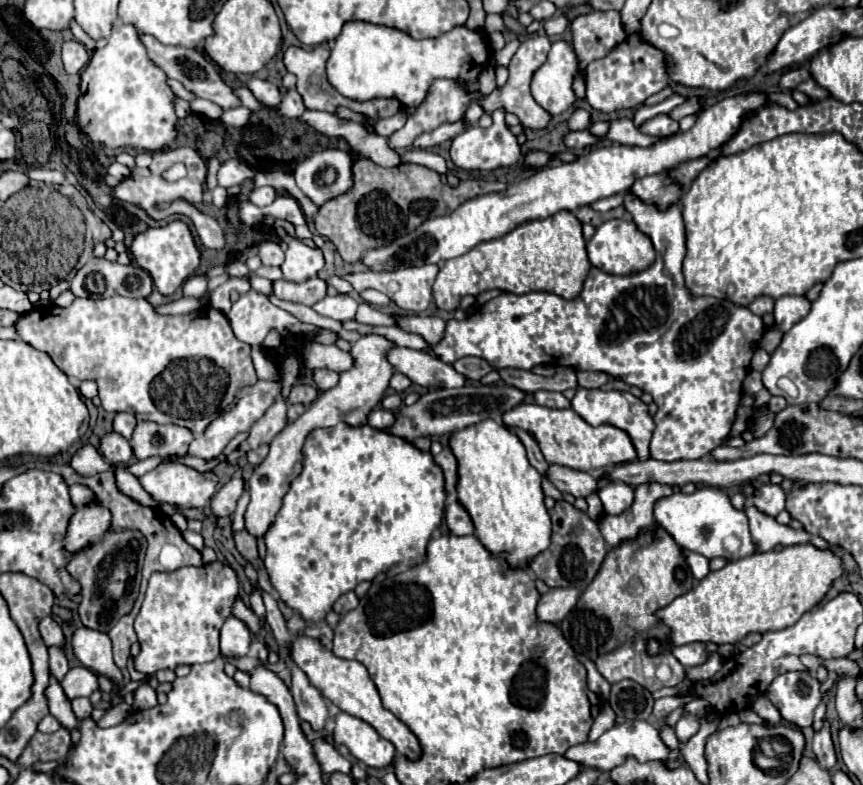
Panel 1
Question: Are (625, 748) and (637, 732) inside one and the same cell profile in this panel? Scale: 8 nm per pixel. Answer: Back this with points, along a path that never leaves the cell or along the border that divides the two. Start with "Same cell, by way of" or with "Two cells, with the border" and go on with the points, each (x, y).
Same cell, by way of (629, 738)

